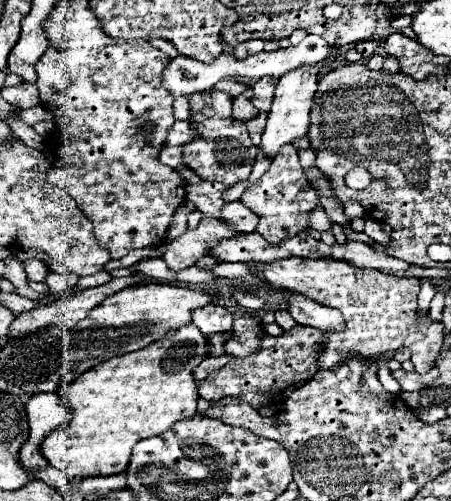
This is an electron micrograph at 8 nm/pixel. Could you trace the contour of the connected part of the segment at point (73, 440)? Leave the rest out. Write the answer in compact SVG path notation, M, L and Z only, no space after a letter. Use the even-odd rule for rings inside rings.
M205 339L203 345L181 345L165 349L161 341L147 345L139 351L127 353L117 361L105 361L95 365L93 369L85 371L75 381L61 385L59 395L65 401L65 407L73 411L71 421L59 425L55 431L45 437L41 443L43 457L57 469L65 471L69 481L75 485L85 477L107 477L107 475L121 475L125 473L131 457L131 449L137 441L161 435L171 429L173 423L193 417L197 413L198 381L193 377L193 367L199 365L203 359L209 357L209 343Z

